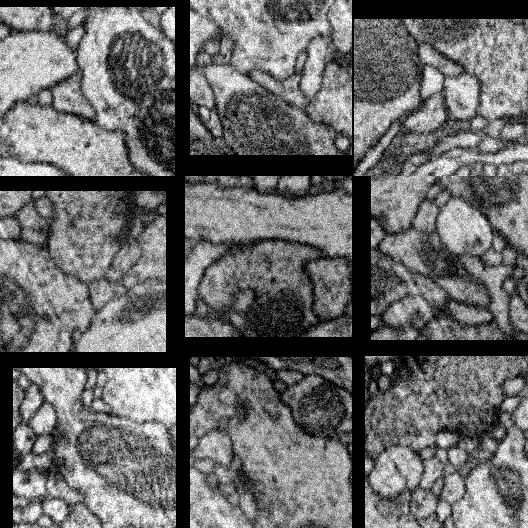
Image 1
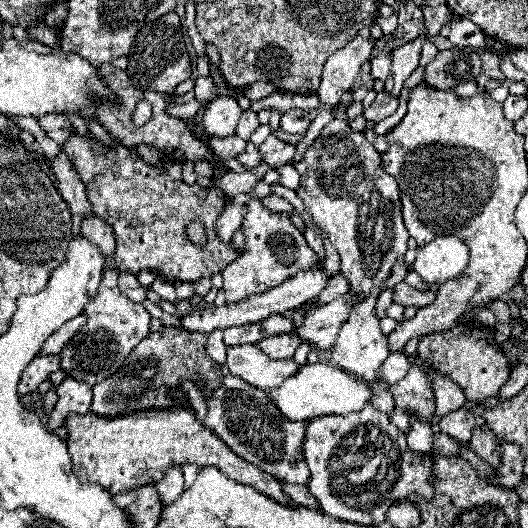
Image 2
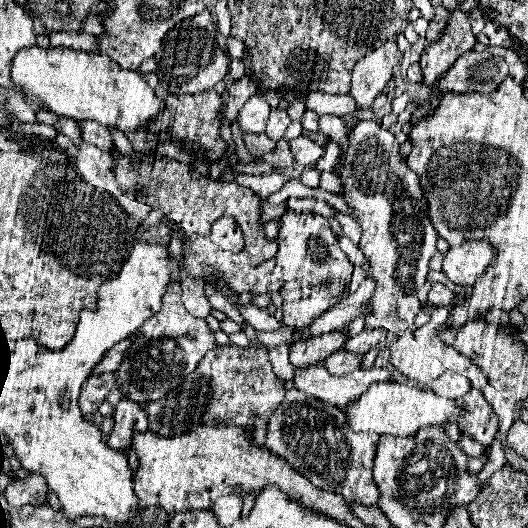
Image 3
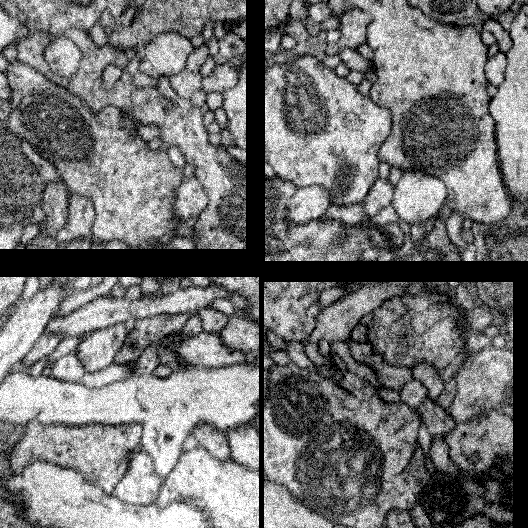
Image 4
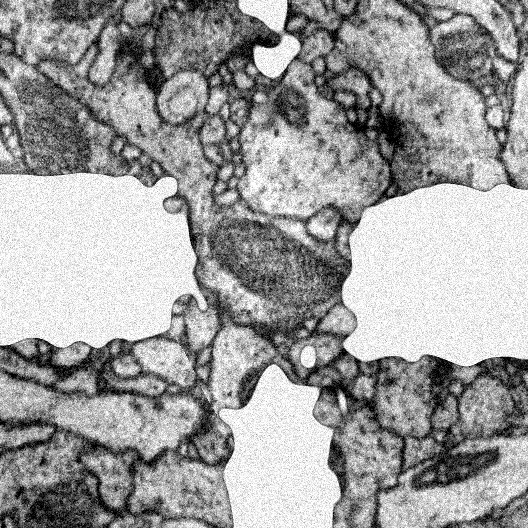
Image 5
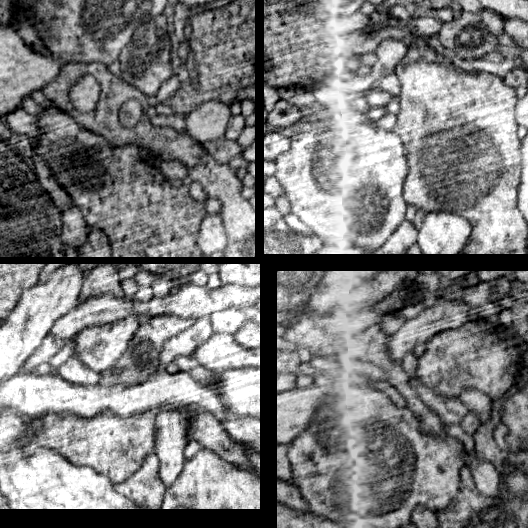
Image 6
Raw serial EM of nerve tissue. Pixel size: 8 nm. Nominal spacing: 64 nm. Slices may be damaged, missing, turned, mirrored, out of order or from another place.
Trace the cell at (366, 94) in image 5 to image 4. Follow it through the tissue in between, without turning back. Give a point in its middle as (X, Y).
(355, 25)

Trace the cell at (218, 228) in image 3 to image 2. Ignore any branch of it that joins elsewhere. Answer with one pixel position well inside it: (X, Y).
(196, 232)

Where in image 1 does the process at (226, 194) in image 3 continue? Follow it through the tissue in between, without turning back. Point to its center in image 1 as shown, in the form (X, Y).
(278, 143)

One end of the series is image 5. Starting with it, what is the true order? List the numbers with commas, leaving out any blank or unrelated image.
5, 1, 4, 6, 2, 3

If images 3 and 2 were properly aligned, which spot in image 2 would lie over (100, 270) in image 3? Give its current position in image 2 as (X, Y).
(40, 255)

